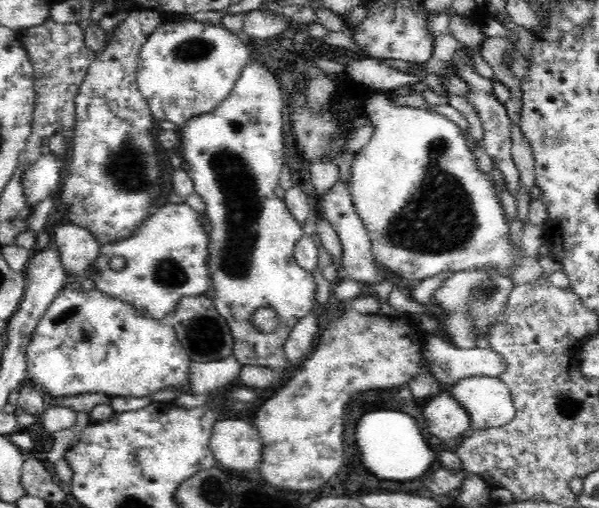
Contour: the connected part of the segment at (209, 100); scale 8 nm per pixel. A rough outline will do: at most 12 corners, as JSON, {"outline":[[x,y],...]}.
{"outline":[[165,21],[136,81],[153,117],[213,111],[254,61],[209,22]]}

